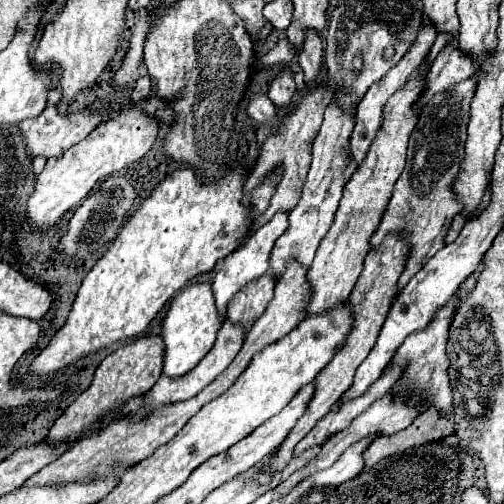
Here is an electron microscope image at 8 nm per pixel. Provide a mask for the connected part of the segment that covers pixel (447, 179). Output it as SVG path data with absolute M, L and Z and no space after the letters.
M466 79L456 87L438 93L420 113L416 127L412 129L408 143L408 159L402 175L394 185L392 199L382 215L382 221L376 233L370 237L370 251L380 249L382 241L388 235L398 235L408 245L408 259L404 271L398 279L398 293L408 285L408 281L426 265L426 261L444 247L446 233L450 229L450 221L460 213L462 205L454 201L450 191L450 183L458 173L458 163L464 157L464 141L466 141L466 123L470 101L476 91L476 83Z

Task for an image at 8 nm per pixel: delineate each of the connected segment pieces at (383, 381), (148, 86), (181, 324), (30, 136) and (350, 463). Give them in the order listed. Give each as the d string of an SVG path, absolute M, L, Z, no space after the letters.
M398 367L388 371L378 381L374 381L362 397L358 397L346 405L340 405L340 409L326 413L326 417L322 417L322 421L318 421L318 425L314 425L314 429L296 445L294 455L300 455L302 451L306 451L310 447L324 445L330 437L334 437L336 433L350 427L350 423L354 421L354 417L358 417L358 413L364 413L374 401L378 401L378 397L382 397L382 393L386 393L386 389L390 389L396 383L398 373L400 373Z
M144 75L144 77L140 77L140 81L136 83L136 87L132 91L132 101L140 103L140 101L148 99L150 95L152 95L152 83L150 83L150 77Z
M208 283L186 285L170 303L170 309L162 321L162 341L164 341L164 369L162 373L176 379L192 371L204 355L212 349L222 321L218 317L214 295Z
M54 105L46 107L36 119L26 119L20 123L26 153L30 159L36 157L60 159L70 145L82 141L92 129L94 129L94 113L58 117Z
M374 437L362 439L356 445L352 445L350 449L344 451L344 455L330 467L320 471L320 481L326 481L330 487L338 487L342 483L346 483L348 479L356 477L362 469L362 451L370 445Z

